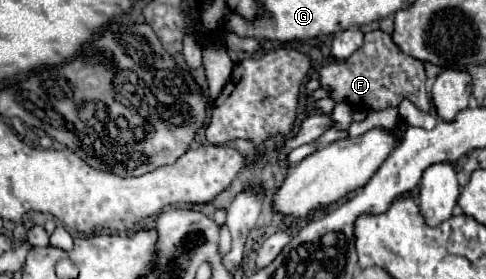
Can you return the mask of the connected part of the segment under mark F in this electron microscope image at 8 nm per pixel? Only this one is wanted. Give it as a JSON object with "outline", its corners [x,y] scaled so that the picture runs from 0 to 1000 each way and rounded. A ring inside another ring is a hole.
{"outline":[[[765,108],[749,122],[749,158],[708,222],[683,222],[658,244],[658,308],[679,330],[687,366],[716,373],[733,394],[790,394],[823,380],[827,358],[844,358],[864,401],[889,394],[889,351],[877,323],[872,222],[831,194],[790,108]],[[782,165],[782,215],[778,215]]]}

